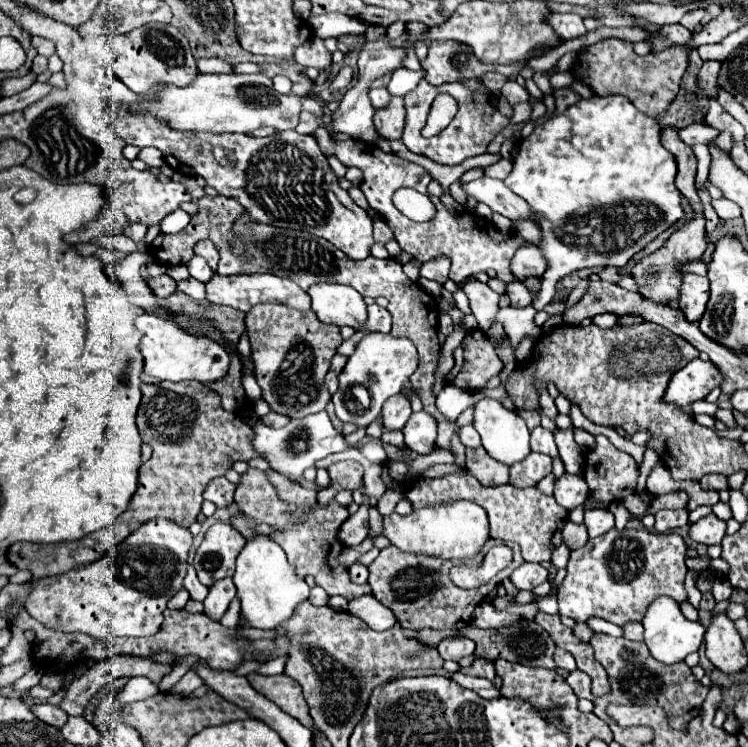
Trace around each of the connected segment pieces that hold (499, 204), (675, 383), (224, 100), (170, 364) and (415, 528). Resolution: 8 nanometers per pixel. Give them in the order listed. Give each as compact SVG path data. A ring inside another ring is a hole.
M482 176L474 182L460 182L462 190L468 198L474 198L476 202L484 202L492 208L492 212L498 212L510 220L530 220L532 210L520 196L516 196L510 188L504 186L502 180L494 180L488 176Z
M694 358L672 376L664 400L680 406L692 404L700 398L706 398L712 388L720 386L722 380L724 378L716 364L712 364L710 360L704 362L700 358Z
M198 74L190 86L178 88L174 84L158 84L154 96L138 94L136 104L112 104L118 118L136 114L152 116L178 132L206 132L252 134L256 128L272 126L276 130L296 128L300 116L300 102L296 94L278 94L266 74Z
M140 314L136 318L136 328L144 332L140 352L144 356L146 374L158 380L170 380L170 382L198 380L202 384L222 380L228 374L230 354L224 348L220 348L220 344L216 344L214 340L208 340L206 336L194 336L184 328L180 328L178 324L174 324L172 320L154 314Z
M458 500L450 504L442 502L428 508L416 508L406 516L392 512L390 516L382 516L382 536L386 536L392 546L410 554L436 556L444 560L452 560L452 558L466 560L466 558L474 558L480 552L478 530L488 532L490 528L484 514L486 514L484 508L468 500Z

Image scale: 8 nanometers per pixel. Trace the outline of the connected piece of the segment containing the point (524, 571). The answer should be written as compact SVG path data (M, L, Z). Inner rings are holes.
M524 562L520 568L516 568L510 576L512 584L518 590L534 590L536 586L540 586L544 580L548 578L548 570L542 564L532 564L532 562Z

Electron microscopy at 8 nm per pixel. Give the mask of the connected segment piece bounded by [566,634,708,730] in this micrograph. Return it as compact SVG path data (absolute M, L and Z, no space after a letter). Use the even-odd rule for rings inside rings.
M594 634L590 638L590 646L594 648L596 660L610 674L610 684L612 684L610 696L594 698L592 692L590 692L590 678L578 668L572 670L566 676L566 682L576 692L578 698L588 698L588 700L594 702L594 712L600 718L606 718L606 708L610 704L658 704L660 708L666 710L668 724L672 728L680 730L680 728L684 728L684 724L688 724L688 720L692 720L692 716L696 716L700 712L700 706L702 706L702 702L708 694L708 688L698 684L698 680L692 676L692 672L690 672L690 668L686 666L684 660L676 662L672 666L660 664L656 658L650 656L648 646L644 642L632 642L632 640L626 640L624 636L614 638L614 636L608 636L608 634ZM622 650L634 650L638 658L634 662L624 662L620 658Z

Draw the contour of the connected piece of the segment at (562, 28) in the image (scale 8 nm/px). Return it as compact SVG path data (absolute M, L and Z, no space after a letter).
M554 14L552 16L552 28L564 40L572 40L572 38L580 38L580 36L588 34L588 28L584 26L582 16L578 16L578 14Z

